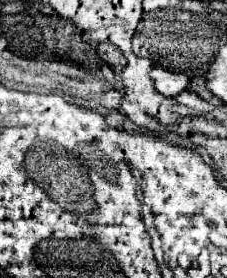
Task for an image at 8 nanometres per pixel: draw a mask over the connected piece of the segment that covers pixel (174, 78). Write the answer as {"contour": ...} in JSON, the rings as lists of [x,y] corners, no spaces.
{"contour":[[[154,67],[150,71],[150,77],[156,85],[156,89],[166,95],[166,97],[174,97],[182,91],[186,91],[188,87],[188,79],[184,75],[178,75],[178,73],[172,73],[172,71],[166,71],[162,67]]]}

